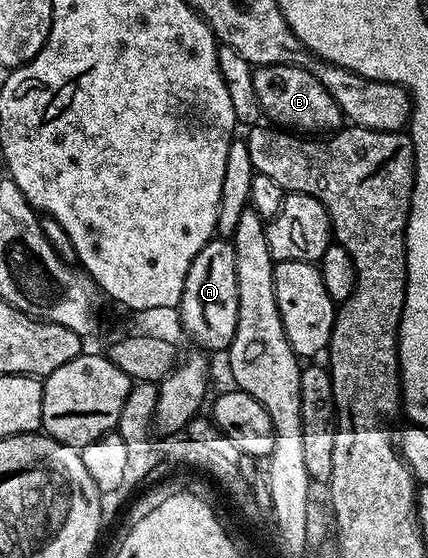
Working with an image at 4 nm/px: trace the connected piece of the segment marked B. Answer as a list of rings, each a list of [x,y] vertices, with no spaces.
[[[271,63],[265,67],[257,66],[252,76],[254,93],[258,93],[258,105],[265,120],[293,133],[331,133],[340,130],[342,116],[334,97],[326,93],[323,85],[305,67],[291,67],[288,63]]]

